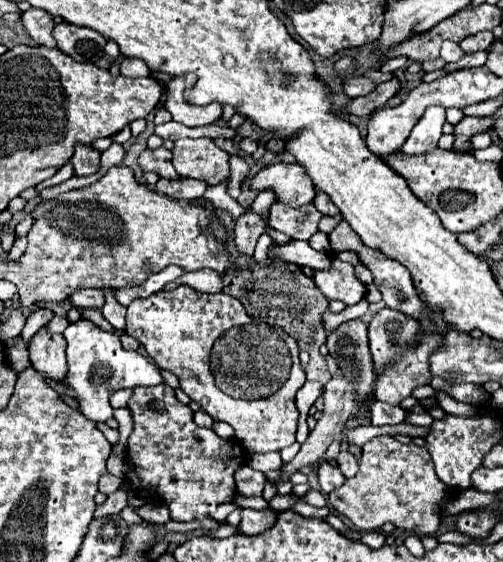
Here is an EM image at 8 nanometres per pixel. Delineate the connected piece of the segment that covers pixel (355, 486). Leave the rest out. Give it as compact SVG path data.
M379 436L363 446L357 476L333 490L329 494L329 502L339 514L347 516L363 532L381 530L383 524L391 522L397 528L415 534L435 534L441 524L439 502L453 500L457 494L457 488L449 490L449 486L439 482L433 460L423 446L401 444L393 436Z

